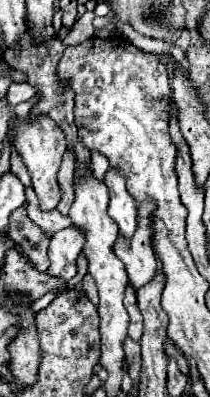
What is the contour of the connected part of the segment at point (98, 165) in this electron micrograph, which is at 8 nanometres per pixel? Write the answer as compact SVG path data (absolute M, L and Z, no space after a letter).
M91 151L91 153L93 176L100 181L103 181L105 174L110 167L108 159L99 152Z

